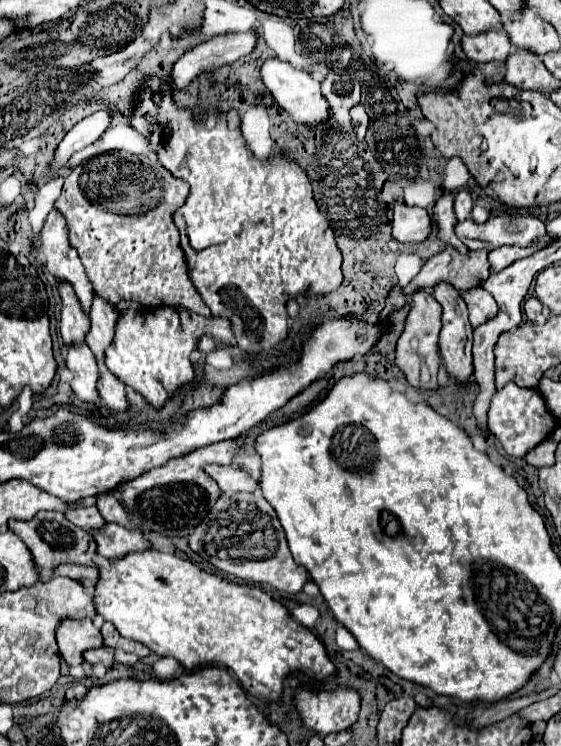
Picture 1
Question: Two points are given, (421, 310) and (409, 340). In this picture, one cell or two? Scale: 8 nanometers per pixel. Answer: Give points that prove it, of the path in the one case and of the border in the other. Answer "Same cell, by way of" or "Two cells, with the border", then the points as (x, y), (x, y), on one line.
Same cell, by way of (417, 325)

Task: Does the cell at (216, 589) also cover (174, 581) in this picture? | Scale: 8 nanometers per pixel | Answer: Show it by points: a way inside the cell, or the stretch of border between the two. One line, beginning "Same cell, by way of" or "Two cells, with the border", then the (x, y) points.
Same cell, by way of (193, 589)

